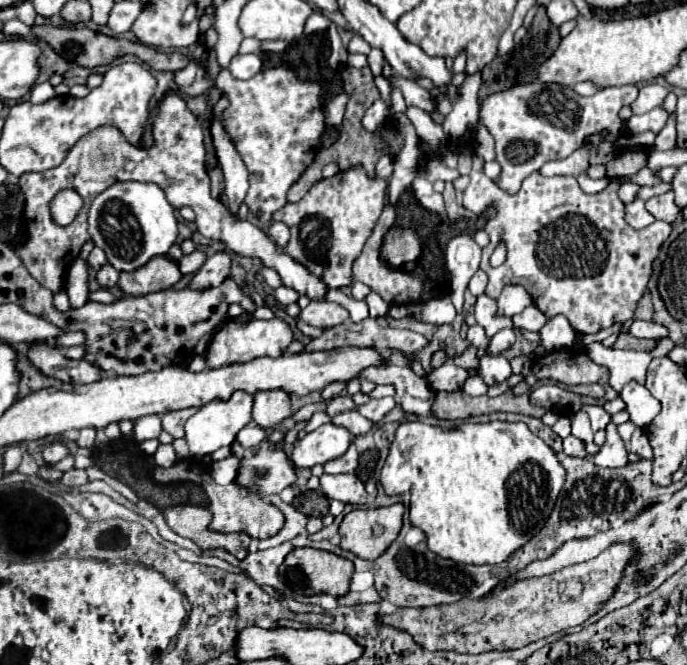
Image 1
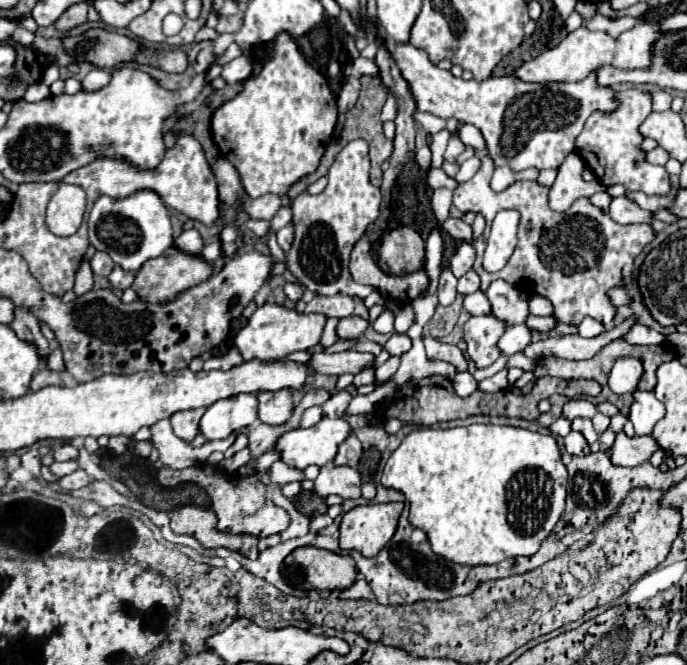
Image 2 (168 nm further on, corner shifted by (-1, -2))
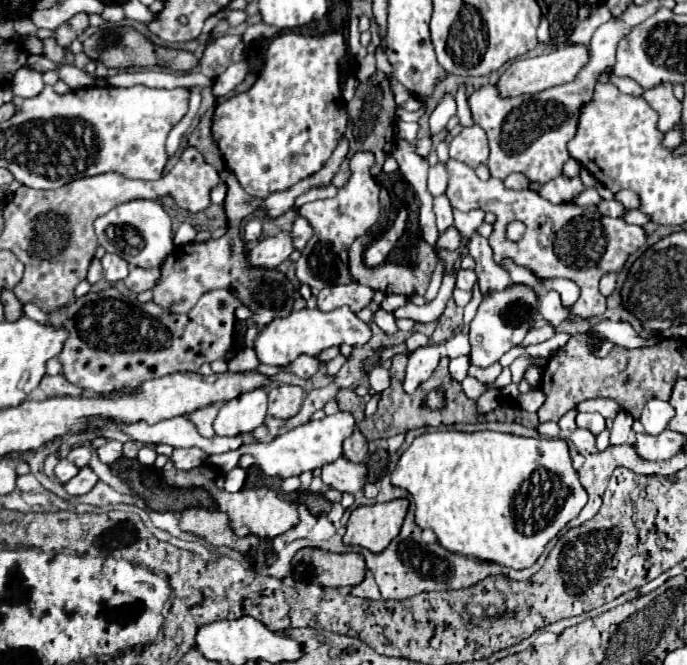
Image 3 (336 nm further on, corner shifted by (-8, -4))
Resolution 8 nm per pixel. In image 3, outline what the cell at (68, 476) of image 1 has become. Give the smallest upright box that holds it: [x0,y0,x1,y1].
[64,466,98,496]

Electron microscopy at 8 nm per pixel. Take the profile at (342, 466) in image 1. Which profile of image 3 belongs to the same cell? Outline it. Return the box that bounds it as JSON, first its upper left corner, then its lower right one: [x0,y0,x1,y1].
[342,430,368,462]

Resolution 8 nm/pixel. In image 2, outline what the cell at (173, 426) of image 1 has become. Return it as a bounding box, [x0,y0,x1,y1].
[171,408,205,442]

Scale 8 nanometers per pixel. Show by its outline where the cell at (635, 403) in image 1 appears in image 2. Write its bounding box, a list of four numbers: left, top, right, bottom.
[629,390,665,436]

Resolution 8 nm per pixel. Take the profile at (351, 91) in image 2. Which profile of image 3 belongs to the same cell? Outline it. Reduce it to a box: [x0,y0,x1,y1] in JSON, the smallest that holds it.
[356,53,376,82]

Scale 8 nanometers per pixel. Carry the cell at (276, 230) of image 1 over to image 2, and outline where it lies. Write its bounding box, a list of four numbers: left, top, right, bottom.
[277,224,293,252]

